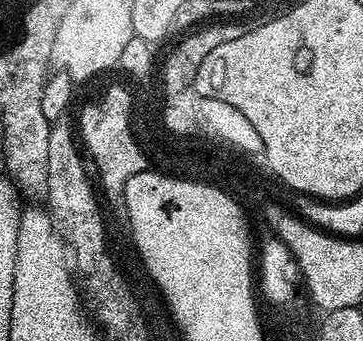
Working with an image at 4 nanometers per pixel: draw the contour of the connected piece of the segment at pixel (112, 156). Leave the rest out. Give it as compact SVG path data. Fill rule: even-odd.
M109 88L98 100L91 101L82 110L81 124L79 120L79 140L92 167L97 167L95 176L99 181L100 191L103 196L103 191L105 191L110 206L117 208L117 210L125 207L127 182L131 182L131 178L135 178L150 167L150 158L137 143L130 124L133 99L134 97L125 88ZM99 179L101 179L101 184Z

